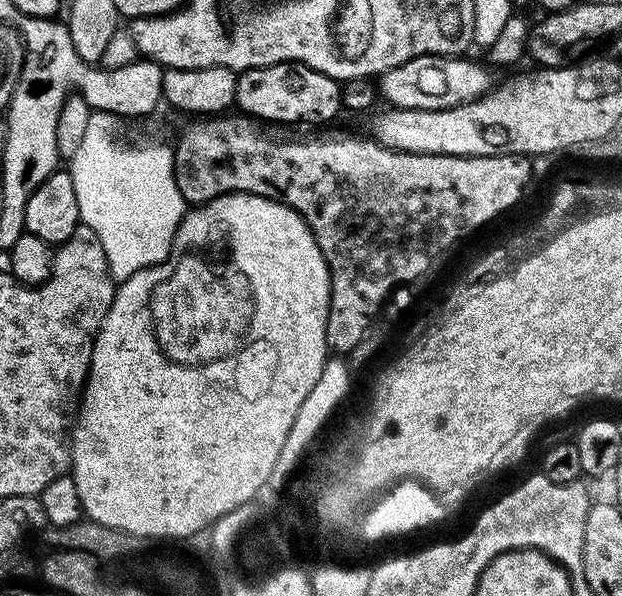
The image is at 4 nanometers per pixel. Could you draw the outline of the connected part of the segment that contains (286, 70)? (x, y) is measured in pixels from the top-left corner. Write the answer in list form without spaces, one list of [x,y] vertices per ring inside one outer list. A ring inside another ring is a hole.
[[[293,62],[239,72],[234,102],[239,113],[258,122],[271,120],[274,124],[298,124],[301,120],[310,124],[326,124],[337,112],[343,111],[339,81],[306,64]]]

